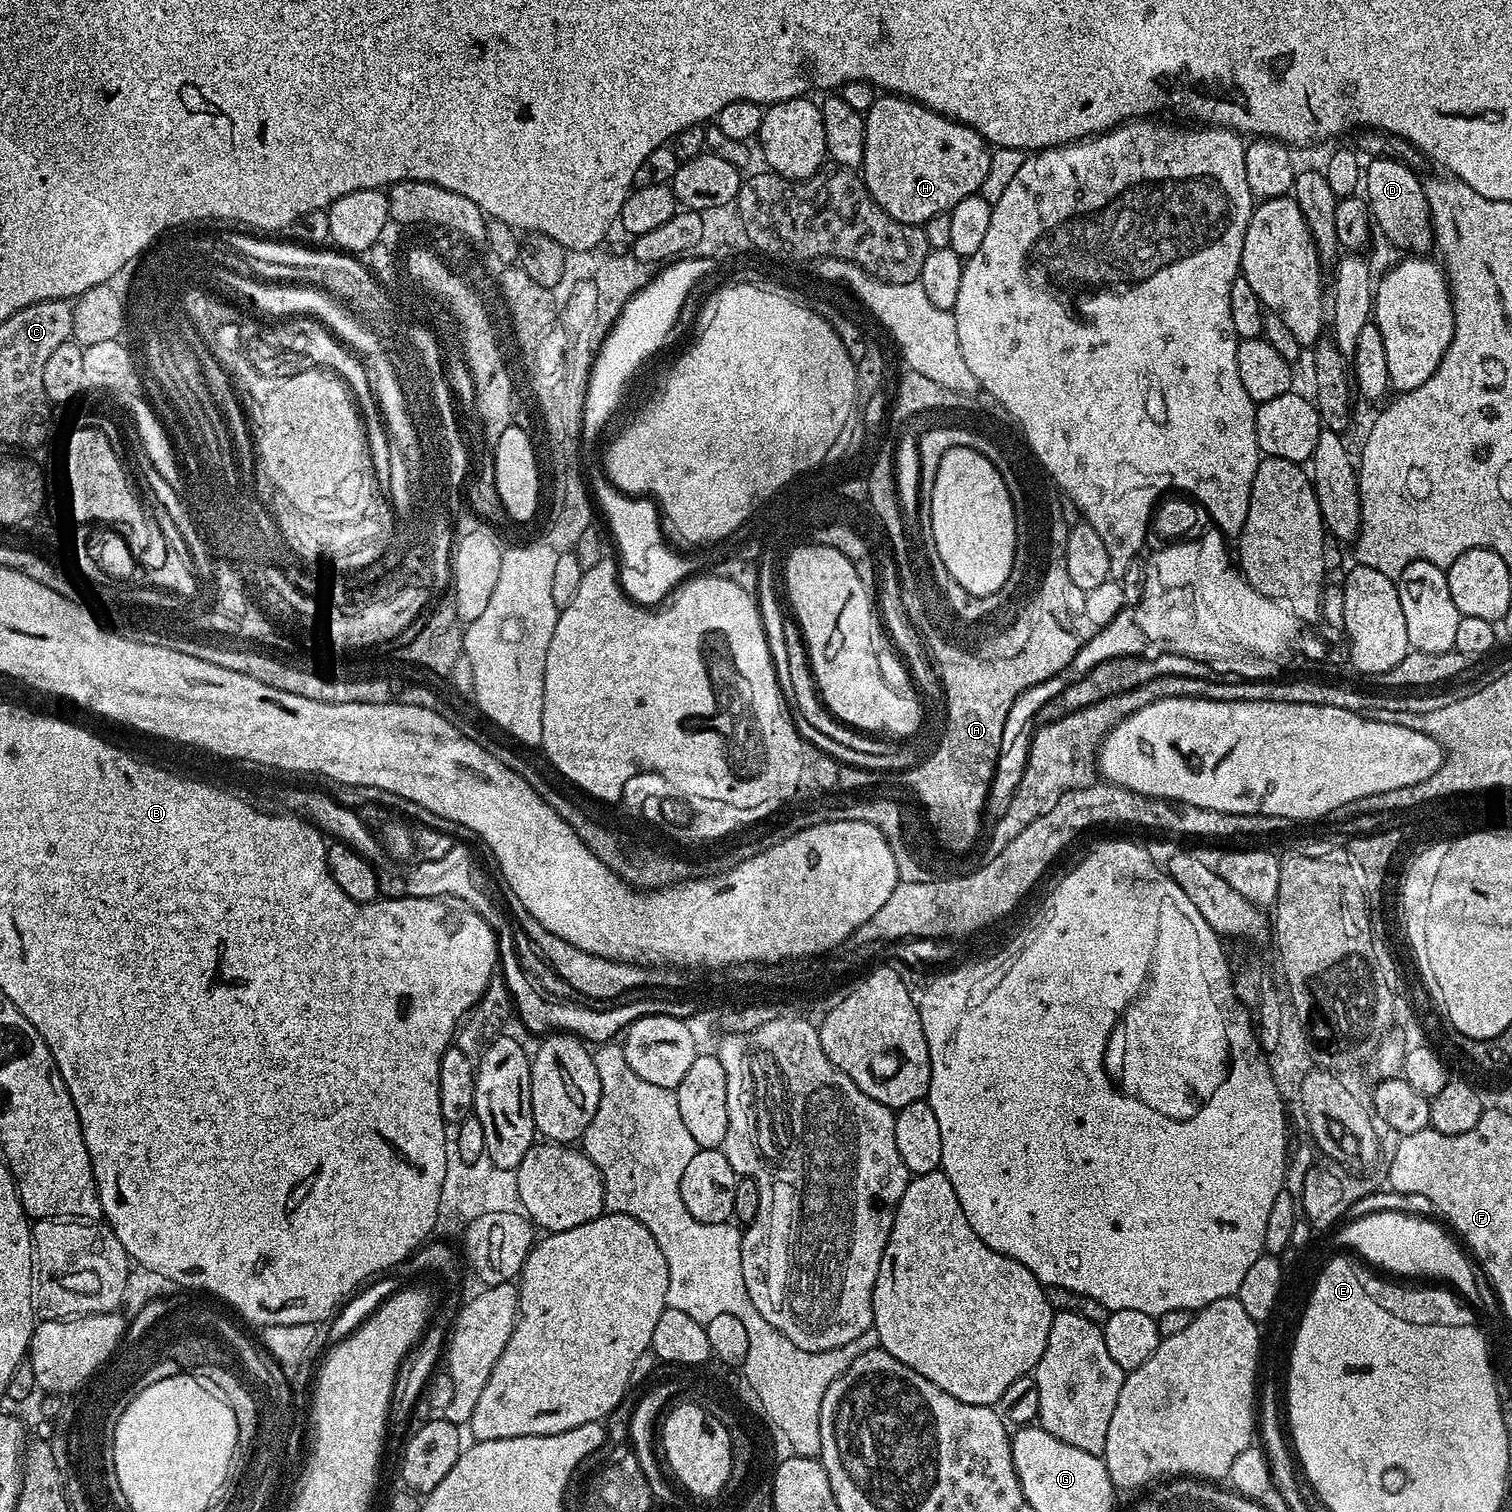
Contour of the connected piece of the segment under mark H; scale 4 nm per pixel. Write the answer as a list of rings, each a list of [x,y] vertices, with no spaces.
[[[895,94],[877,95],[874,106],[870,106],[870,110],[864,113],[864,162],[862,165],[862,179],[868,188],[868,193],[874,198],[874,202],[878,202],[878,206],[882,206],[882,210],[886,210],[886,214],[893,216],[898,222],[923,226],[927,220],[934,218],[934,214],[949,213],[958,202],[962,202],[962,198],[977,195],[981,186],[983,186],[983,179],[986,178],[990,167],[991,156],[992,153],[988,141],[983,140],[969,124],[959,124],[957,120],[952,120],[949,116],[938,114],[934,110],[930,110],[913,100],[907,100],[904,96]]]

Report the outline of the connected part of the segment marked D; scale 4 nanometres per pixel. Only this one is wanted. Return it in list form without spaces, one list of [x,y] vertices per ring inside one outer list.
[[[1372,158],[1367,161],[1366,171],[1362,176],[1362,188],[1366,193],[1368,210],[1377,229],[1384,231],[1384,236],[1396,248],[1401,248],[1404,254],[1428,254],[1433,251],[1434,237],[1432,235],[1432,215],[1426,202],[1426,194],[1421,177],[1408,168],[1403,161],[1395,158]]]

